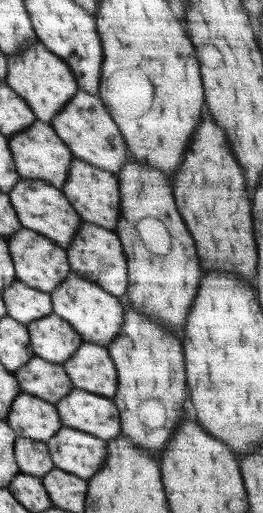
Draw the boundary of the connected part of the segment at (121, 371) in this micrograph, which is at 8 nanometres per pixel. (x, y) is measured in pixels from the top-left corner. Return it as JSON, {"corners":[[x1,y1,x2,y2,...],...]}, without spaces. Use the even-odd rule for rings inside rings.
{"corners":[[123,300,123,323,120,325,117,337,106,346,108,354,114,363,117,374,116,393,111,401,117,408,119,416,119,432,134,446,142,448,147,454,158,456,169,440,182,418,182,412,187,409,188,393,184,386,184,361,182,358,180,335,176,336,171,330,162,328,143,314,138,314],[146,398,156,398,166,408,166,422,162,428,152,430,146,428,138,416,136,408]]}

